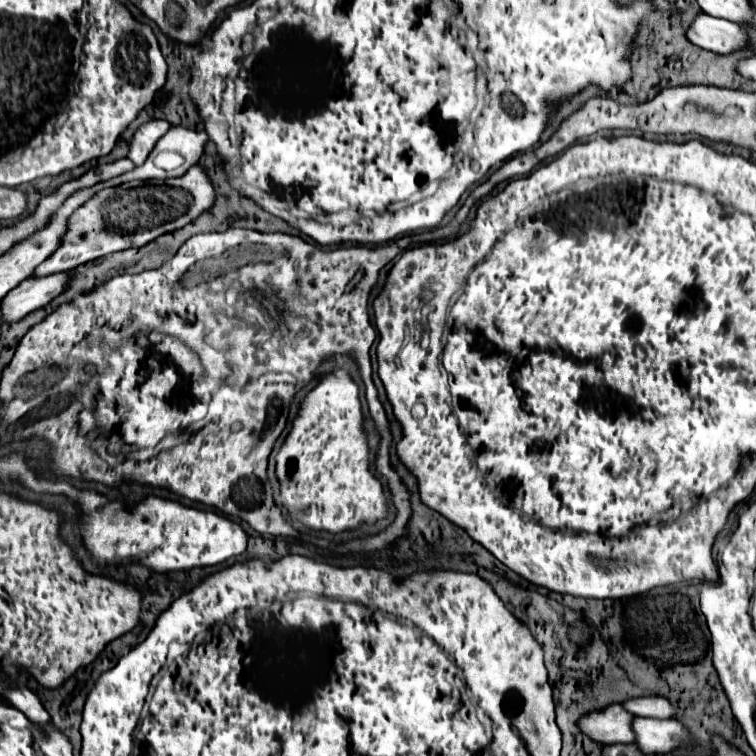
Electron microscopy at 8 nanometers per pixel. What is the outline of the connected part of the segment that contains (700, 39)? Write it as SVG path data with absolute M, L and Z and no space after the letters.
M704 12L694 16L686 28L686 37L692 44L716 54L728 54L748 46L748 38L738 24L708 16Z

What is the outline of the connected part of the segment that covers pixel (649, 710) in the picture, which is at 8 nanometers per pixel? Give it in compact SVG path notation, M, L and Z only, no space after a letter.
M660 696L630 698L630 700L622 702L622 706L634 716L650 716L650 718L672 718L674 716L672 704Z

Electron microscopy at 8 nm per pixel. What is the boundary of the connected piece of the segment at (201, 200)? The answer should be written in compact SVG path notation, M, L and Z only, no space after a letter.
M192 166L184 176L170 180L150 180L136 188L120 184L102 188L86 204L72 212L58 248L34 270L34 276L50 276L72 270L106 254L144 246L166 232L174 232L192 222L204 208L214 204L214 188L200 166Z

